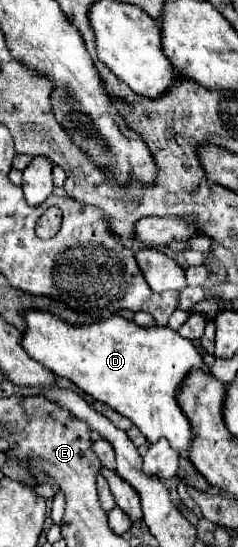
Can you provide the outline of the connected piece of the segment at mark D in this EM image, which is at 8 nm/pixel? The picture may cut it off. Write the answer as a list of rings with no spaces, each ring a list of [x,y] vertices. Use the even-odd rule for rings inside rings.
[[[27,309],[23,317],[27,329],[21,335],[21,347],[29,357],[131,419],[149,443],[157,443],[165,437],[173,449],[181,453],[189,449],[193,433],[177,405],[175,393],[191,369],[207,369],[189,339],[179,337],[177,331],[169,327],[139,327],[119,315],[91,325],[71,325],[41,309]]]

